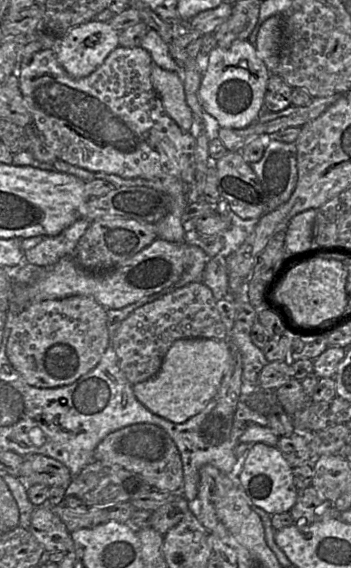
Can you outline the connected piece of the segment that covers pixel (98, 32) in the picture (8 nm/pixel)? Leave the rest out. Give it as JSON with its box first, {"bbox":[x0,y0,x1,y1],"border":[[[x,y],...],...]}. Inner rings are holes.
{"bbox":[57,19,119,77],"border":[[[94,19],[77,25],[58,41],[57,60],[71,77],[86,77],[119,47],[119,33],[108,22]]]}

